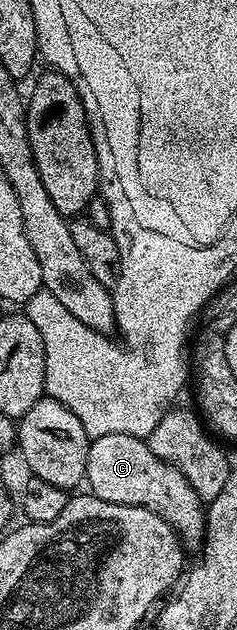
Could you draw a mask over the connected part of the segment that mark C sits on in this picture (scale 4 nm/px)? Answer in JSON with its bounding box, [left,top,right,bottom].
[85,433,206,548]

